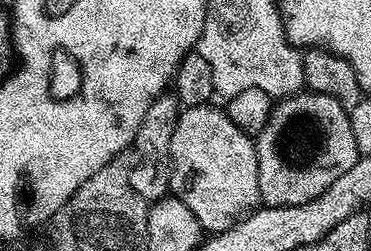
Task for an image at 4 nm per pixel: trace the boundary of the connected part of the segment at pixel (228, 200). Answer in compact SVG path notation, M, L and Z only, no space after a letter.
M187 106L184 114L175 118L169 143L171 192L194 211L201 230L212 235L225 233L261 204L255 140L242 132L223 108L214 106Z

